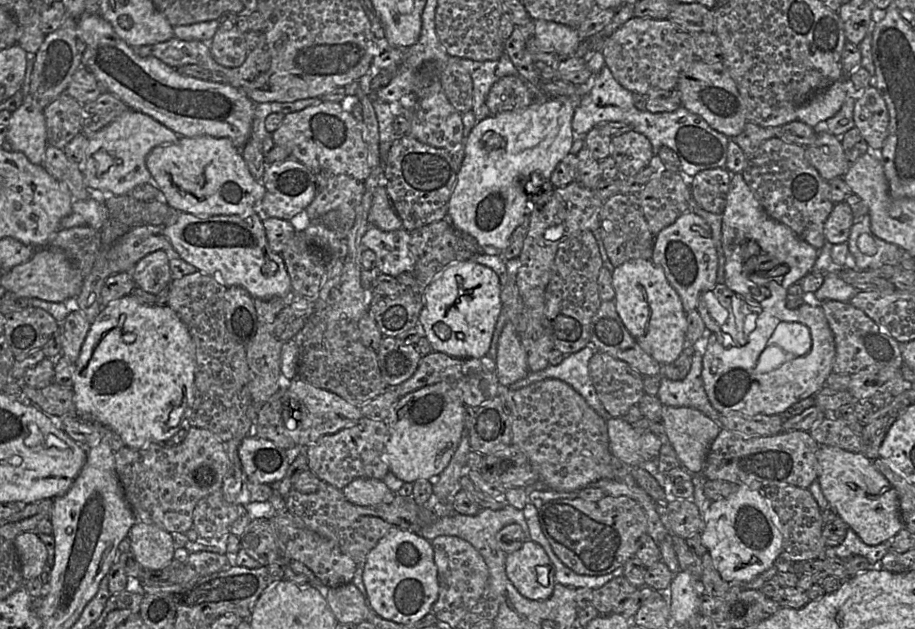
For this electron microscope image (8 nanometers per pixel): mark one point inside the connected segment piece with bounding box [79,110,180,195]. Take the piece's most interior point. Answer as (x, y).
(114, 160)

